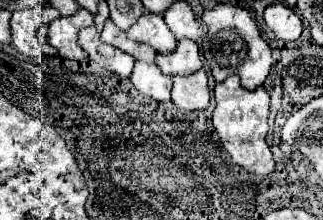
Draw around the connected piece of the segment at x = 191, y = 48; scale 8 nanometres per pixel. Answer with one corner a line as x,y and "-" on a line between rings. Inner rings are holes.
179,40
175,52
169,52
167,56
157,54
157,66
163,74
181,74
189,76
201,68
199,48
191,40

